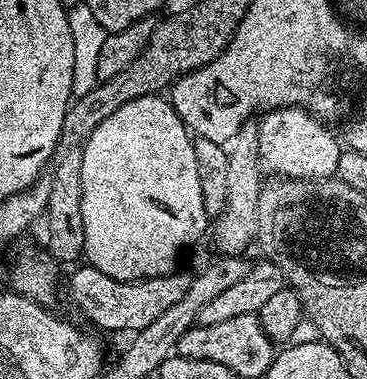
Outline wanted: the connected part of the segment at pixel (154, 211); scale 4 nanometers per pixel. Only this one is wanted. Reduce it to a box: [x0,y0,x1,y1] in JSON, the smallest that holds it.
[81,94,209,282]

